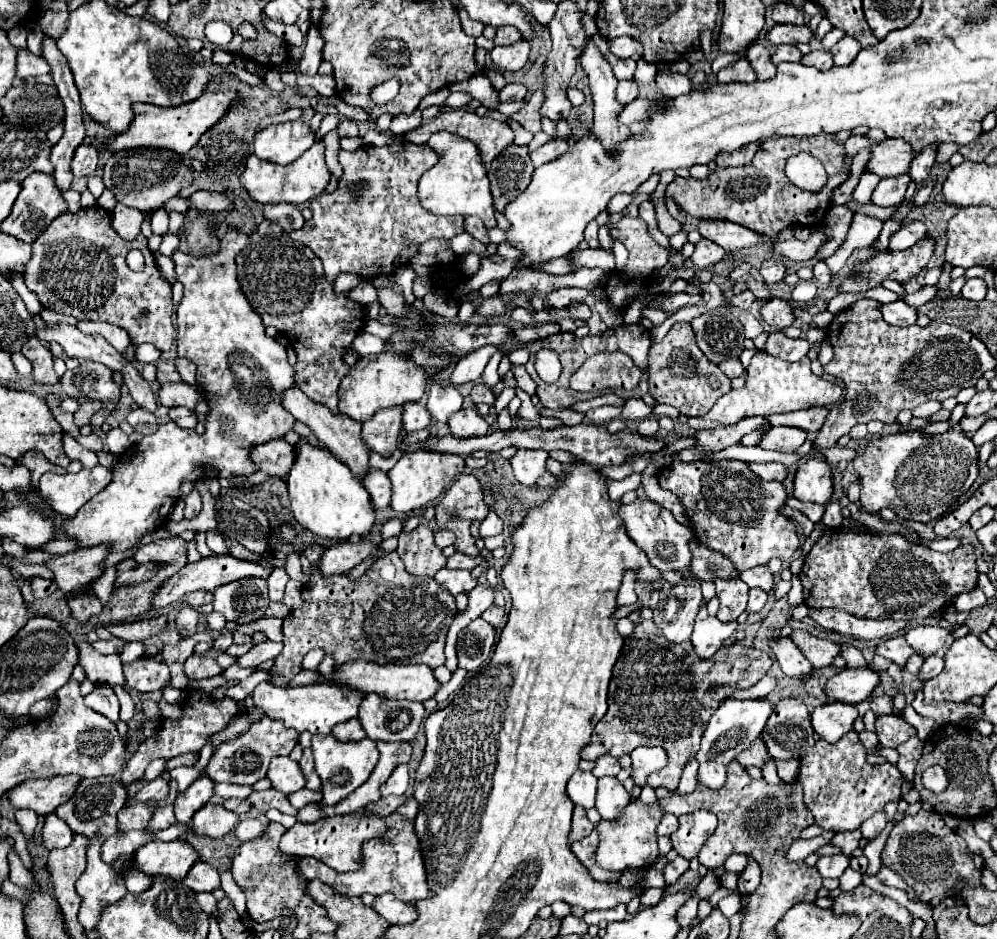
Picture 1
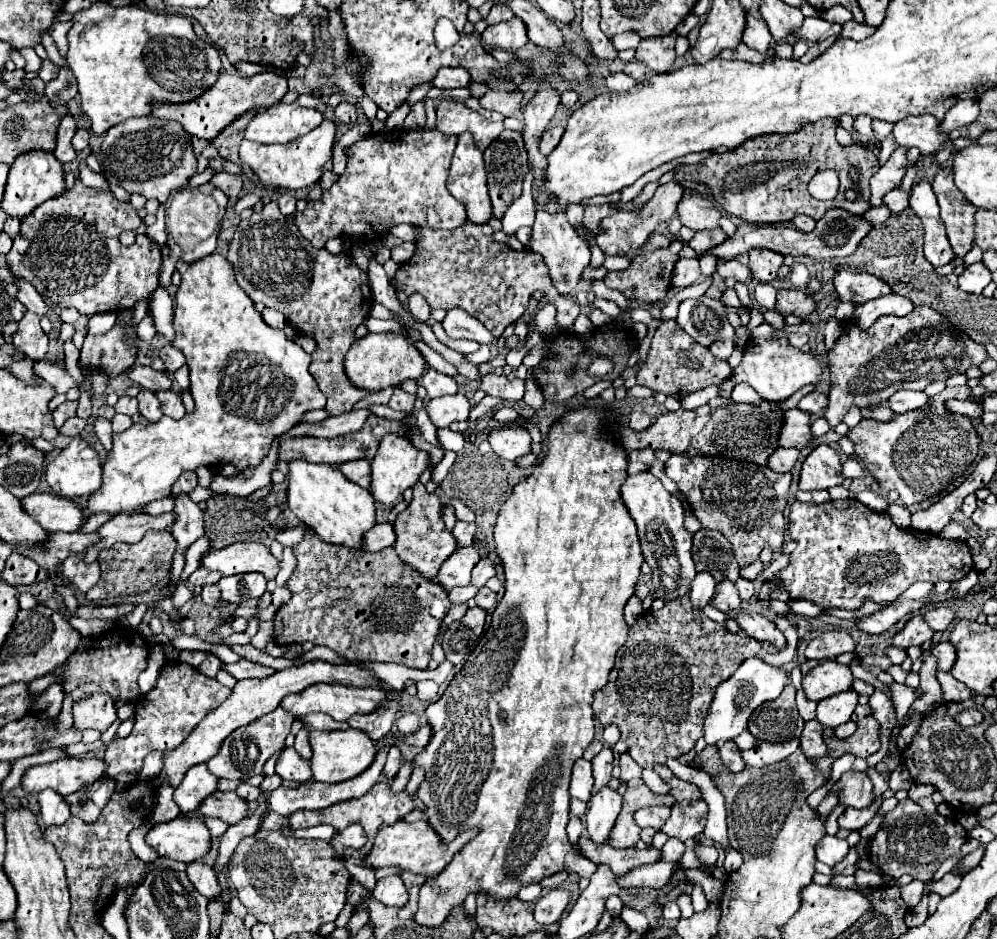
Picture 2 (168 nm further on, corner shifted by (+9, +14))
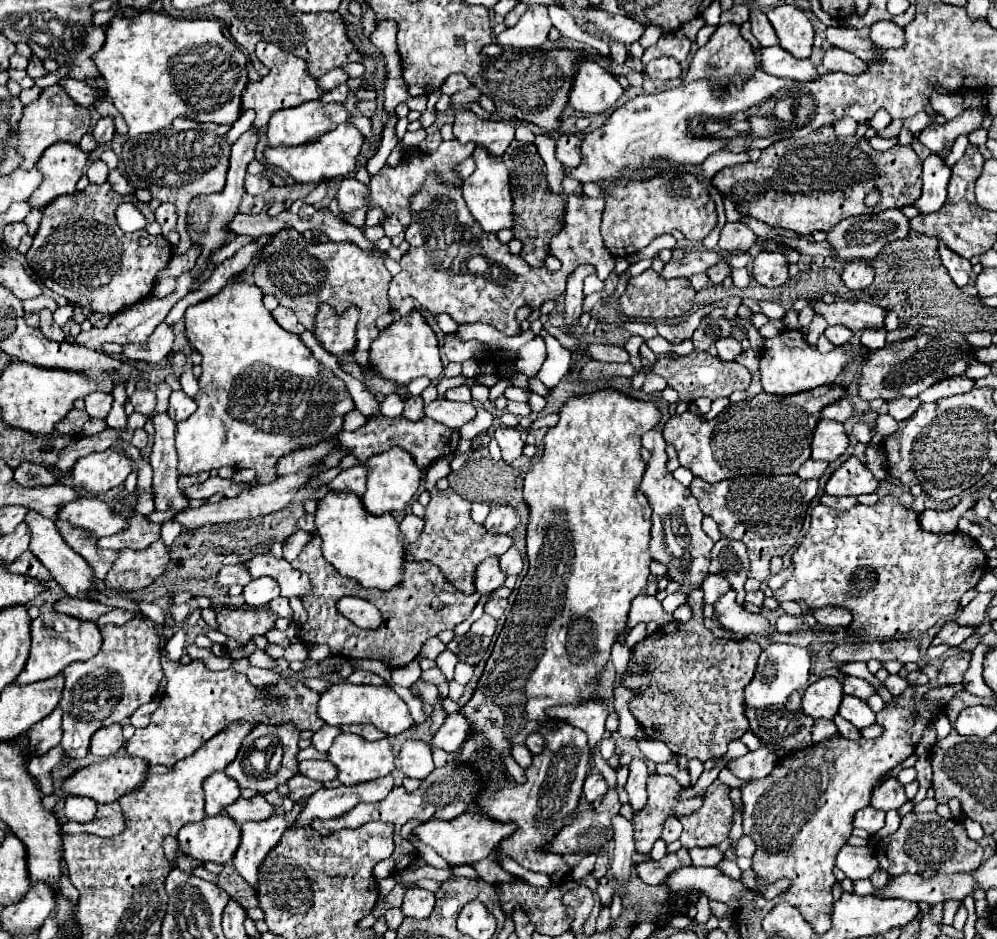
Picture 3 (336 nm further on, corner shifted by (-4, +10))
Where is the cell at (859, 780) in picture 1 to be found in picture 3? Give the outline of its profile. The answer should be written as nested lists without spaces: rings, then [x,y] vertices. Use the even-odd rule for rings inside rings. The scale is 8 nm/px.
[[[888,779],[874,789],[870,805],[874,809],[890,811],[890,809],[898,809],[902,803],[906,803],[906,799],[908,797],[904,795],[904,787],[896,779]]]

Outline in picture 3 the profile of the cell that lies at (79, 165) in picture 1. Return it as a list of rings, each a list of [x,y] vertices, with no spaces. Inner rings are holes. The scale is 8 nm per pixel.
[[[102,117],[96,127],[92,129],[92,135],[94,139],[98,141],[98,145],[106,145],[112,141],[112,135],[114,135],[114,121],[110,117]]]

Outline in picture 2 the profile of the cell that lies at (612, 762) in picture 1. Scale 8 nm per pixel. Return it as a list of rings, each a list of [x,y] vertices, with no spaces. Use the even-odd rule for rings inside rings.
[[[603,747],[599,755],[595,755],[593,763],[593,775],[595,775],[595,785],[593,785],[593,795],[603,789],[609,779],[611,779],[611,769],[613,769],[613,749],[611,747]]]

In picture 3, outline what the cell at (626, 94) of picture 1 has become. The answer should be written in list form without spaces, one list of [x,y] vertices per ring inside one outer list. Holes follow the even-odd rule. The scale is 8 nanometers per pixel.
[[[666,57],[666,61],[654,61],[654,63],[648,63],[646,65],[646,73],[652,77],[652,79],[674,79],[682,73],[682,67],[680,63],[676,63],[674,59]]]

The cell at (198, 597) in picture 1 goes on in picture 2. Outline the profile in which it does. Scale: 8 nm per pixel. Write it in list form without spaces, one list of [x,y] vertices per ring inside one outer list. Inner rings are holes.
[[[199,567],[199,569],[189,577],[189,583],[191,583],[191,585],[211,585],[211,583],[215,583],[215,581],[221,579],[221,577],[223,577],[223,575],[217,573],[217,571],[209,571],[209,569]]]

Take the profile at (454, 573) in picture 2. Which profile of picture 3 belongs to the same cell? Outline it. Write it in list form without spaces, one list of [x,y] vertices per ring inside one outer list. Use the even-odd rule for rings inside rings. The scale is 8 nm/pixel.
[[[496,557],[484,559],[474,571],[474,587],[480,595],[488,595],[496,587],[500,587],[504,583],[504,579],[506,579],[506,575],[500,571]]]

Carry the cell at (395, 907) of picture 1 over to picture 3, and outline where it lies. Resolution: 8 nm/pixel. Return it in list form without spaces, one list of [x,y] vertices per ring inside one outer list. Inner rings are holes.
[[[410,887],[404,895],[404,901],[400,905],[400,911],[406,915],[406,917],[414,917],[414,919],[426,919],[432,909],[434,909],[434,903],[436,903],[436,897],[434,893],[426,891],[426,889],[420,889],[420,887]]]

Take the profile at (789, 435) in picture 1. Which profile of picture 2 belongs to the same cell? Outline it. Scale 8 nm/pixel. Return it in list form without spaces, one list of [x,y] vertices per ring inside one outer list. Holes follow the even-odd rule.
[[[789,409],[785,413],[785,425],[779,435],[781,447],[803,449],[811,443],[811,439],[811,415],[803,413],[801,409]]]

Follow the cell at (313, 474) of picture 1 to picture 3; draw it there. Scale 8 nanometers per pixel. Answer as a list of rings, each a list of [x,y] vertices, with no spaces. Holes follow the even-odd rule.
[[[328,491],[324,499],[316,501],[318,509],[316,509],[316,531],[322,537],[322,553],[326,557],[326,561],[330,561],[342,575],[362,583],[368,589],[392,589],[394,585],[398,585],[398,581],[402,579],[402,561],[406,555],[406,549],[400,541],[400,529],[396,519],[390,513],[384,515],[372,515],[366,511],[362,499],[356,493],[350,491]]]

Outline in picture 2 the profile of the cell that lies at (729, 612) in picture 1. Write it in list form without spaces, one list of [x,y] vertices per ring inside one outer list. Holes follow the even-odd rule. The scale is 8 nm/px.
[[[723,581],[723,583],[717,583],[717,589],[715,589],[715,595],[711,599],[711,605],[717,607],[719,611],[731,611],[731,609],[737,609],[741,603],[739,595],[737,595],[737,587],[735,583],[731,581]]]

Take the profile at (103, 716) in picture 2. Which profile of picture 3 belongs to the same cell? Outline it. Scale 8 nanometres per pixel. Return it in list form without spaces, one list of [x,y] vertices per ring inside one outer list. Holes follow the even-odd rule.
[[[120,723],[100,727],[90,739],[90,751],[98,757],[108,757],[108,755],[116,753],[122,745],[124,745],[124,737],[122,737],[122,725]]]

